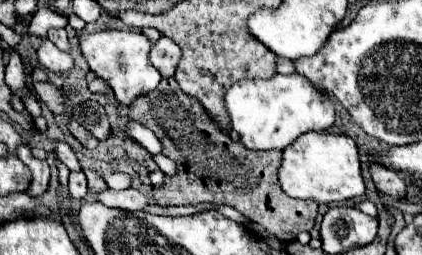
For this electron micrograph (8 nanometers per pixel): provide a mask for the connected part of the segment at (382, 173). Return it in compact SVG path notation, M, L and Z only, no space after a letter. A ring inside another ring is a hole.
M369 163L369 173L371 173L375 187L381 193L391 195L395 199L405 197L405 181L399 177L399 173L395 169L389 169L389 167L379 165L379 163Z

